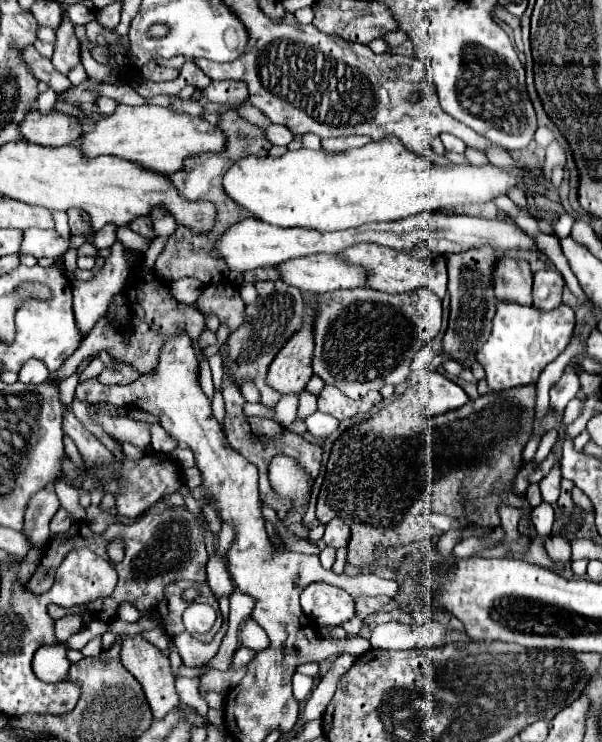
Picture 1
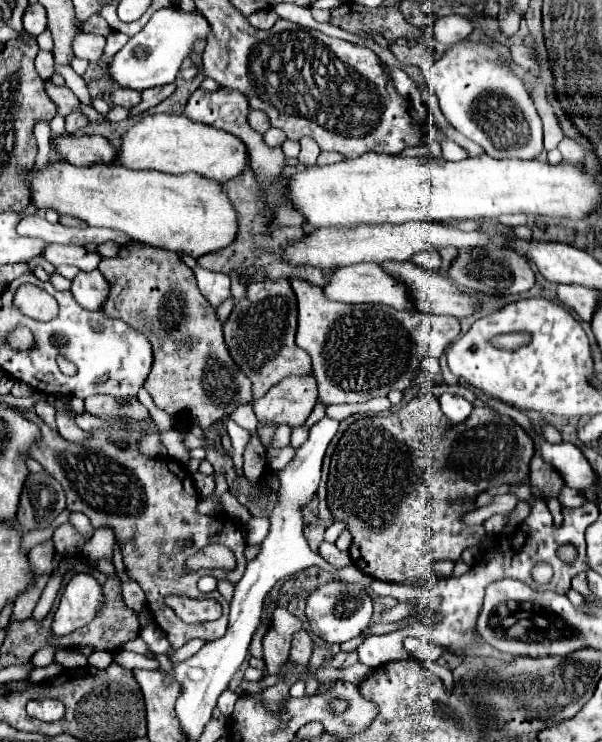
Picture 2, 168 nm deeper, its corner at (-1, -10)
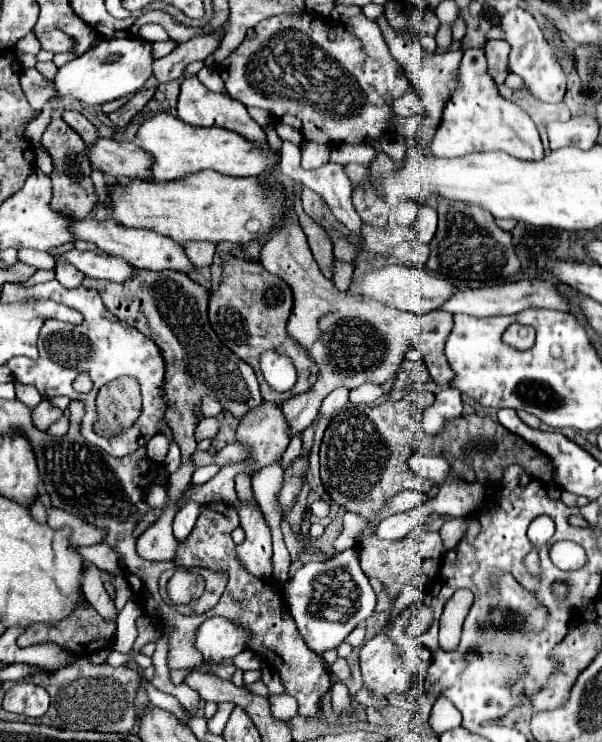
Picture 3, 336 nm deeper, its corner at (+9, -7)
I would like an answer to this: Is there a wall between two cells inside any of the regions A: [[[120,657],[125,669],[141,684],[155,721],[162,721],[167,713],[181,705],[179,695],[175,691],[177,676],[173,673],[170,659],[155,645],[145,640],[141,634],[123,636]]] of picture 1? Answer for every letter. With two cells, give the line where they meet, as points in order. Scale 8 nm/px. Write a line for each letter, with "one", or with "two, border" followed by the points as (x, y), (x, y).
A: one

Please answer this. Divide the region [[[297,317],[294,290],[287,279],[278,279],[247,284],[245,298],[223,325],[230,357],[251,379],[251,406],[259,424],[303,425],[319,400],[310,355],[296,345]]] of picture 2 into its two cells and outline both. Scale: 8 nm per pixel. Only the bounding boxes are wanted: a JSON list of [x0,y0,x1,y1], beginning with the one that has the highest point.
[[223,279,311,402],[251,373,318,428]]

